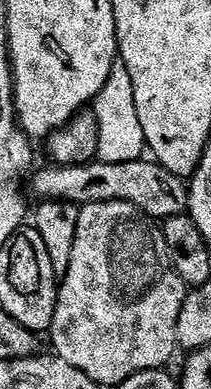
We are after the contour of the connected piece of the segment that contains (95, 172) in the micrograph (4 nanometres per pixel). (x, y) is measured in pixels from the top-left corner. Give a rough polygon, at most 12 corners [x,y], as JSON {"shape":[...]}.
{"shape":[[155,160],[48,164],[37,199],[122,200],[153,220],[188,214],[185,179]]}

